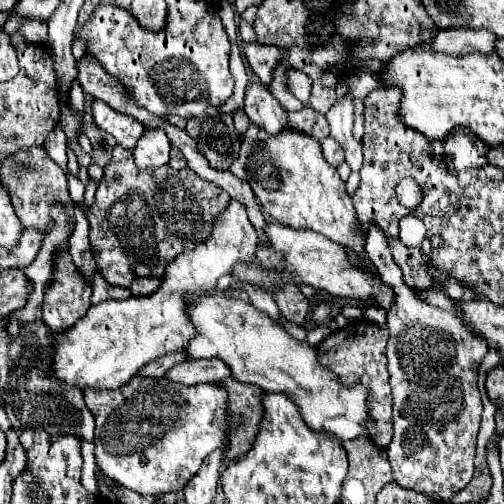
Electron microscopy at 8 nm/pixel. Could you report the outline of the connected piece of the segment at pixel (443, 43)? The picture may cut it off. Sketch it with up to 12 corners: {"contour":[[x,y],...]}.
{"contour":[[446,28],[434,50],[492,54],[498,36],[486,28]]}

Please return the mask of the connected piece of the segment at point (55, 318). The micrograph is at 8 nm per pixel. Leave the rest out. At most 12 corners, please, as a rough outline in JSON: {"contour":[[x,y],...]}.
{"contour":[[60,252],[44,296],[54,332],[74,326],[90,308],[92,288]]}

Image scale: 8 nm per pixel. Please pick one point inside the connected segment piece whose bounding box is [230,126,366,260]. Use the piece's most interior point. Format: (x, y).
(296, 186)

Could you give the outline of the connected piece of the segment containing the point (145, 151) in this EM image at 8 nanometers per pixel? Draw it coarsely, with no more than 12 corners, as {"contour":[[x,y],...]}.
{"contour":[[148,128],[132,150],[138,168],[170,160],[162,128]]}

